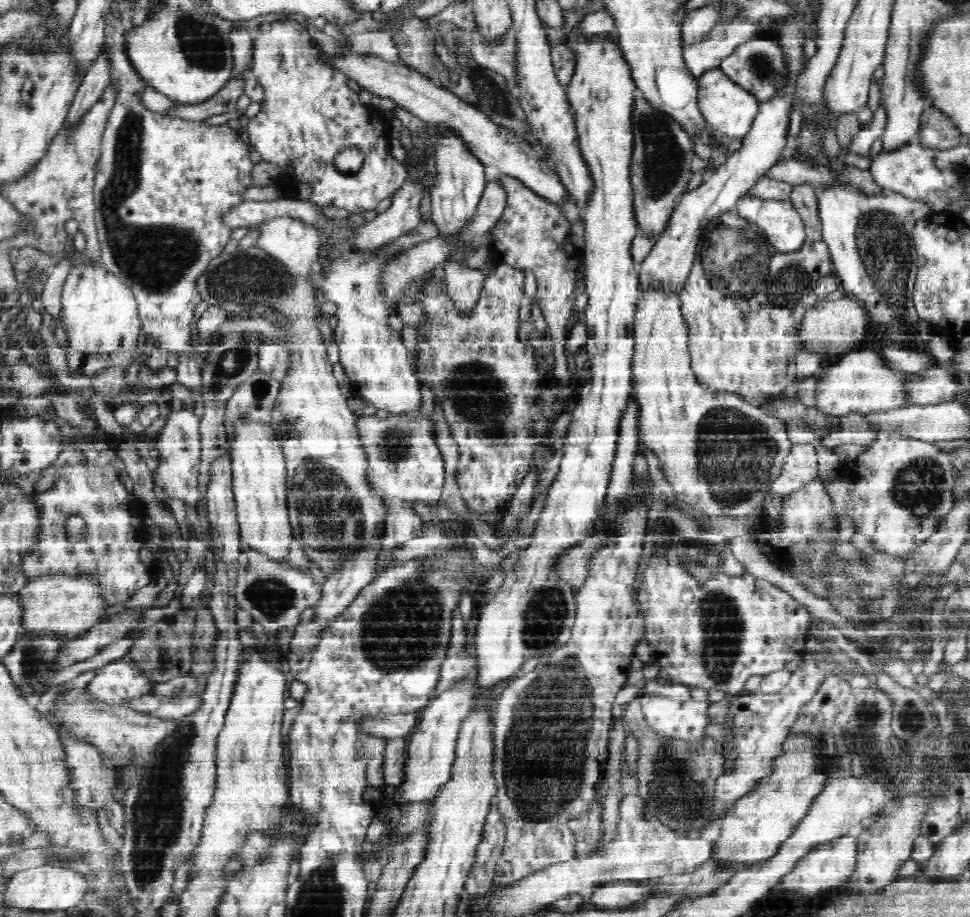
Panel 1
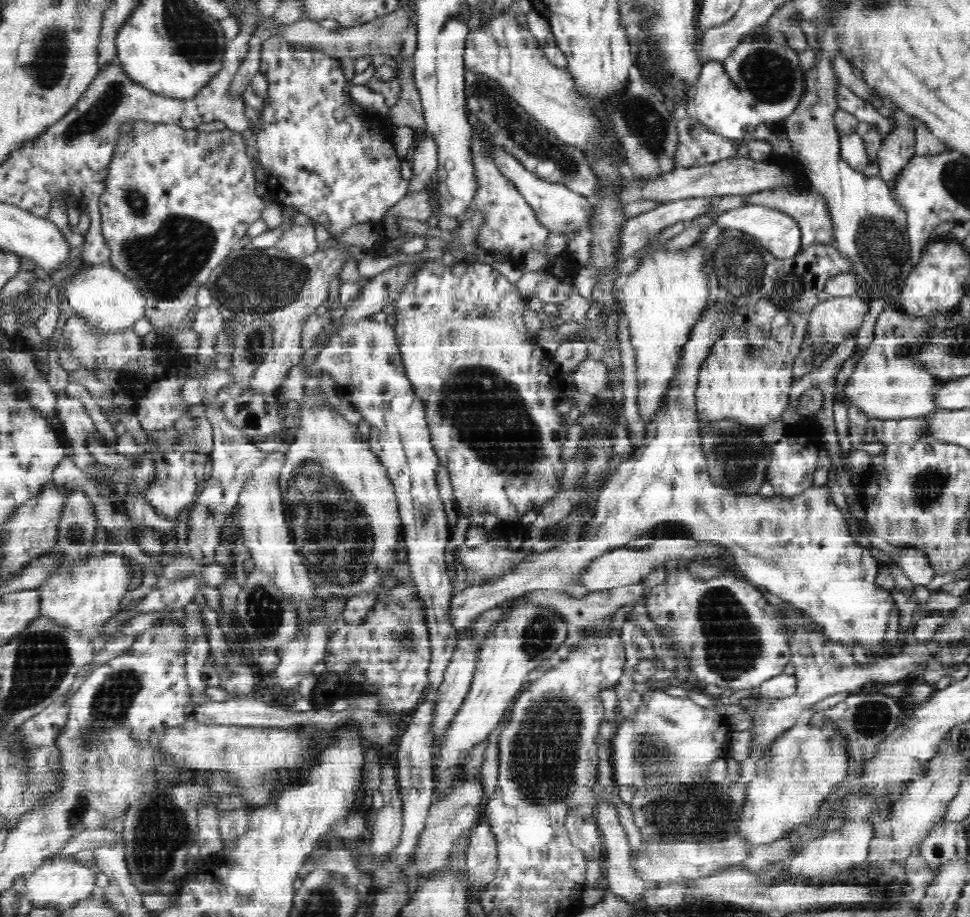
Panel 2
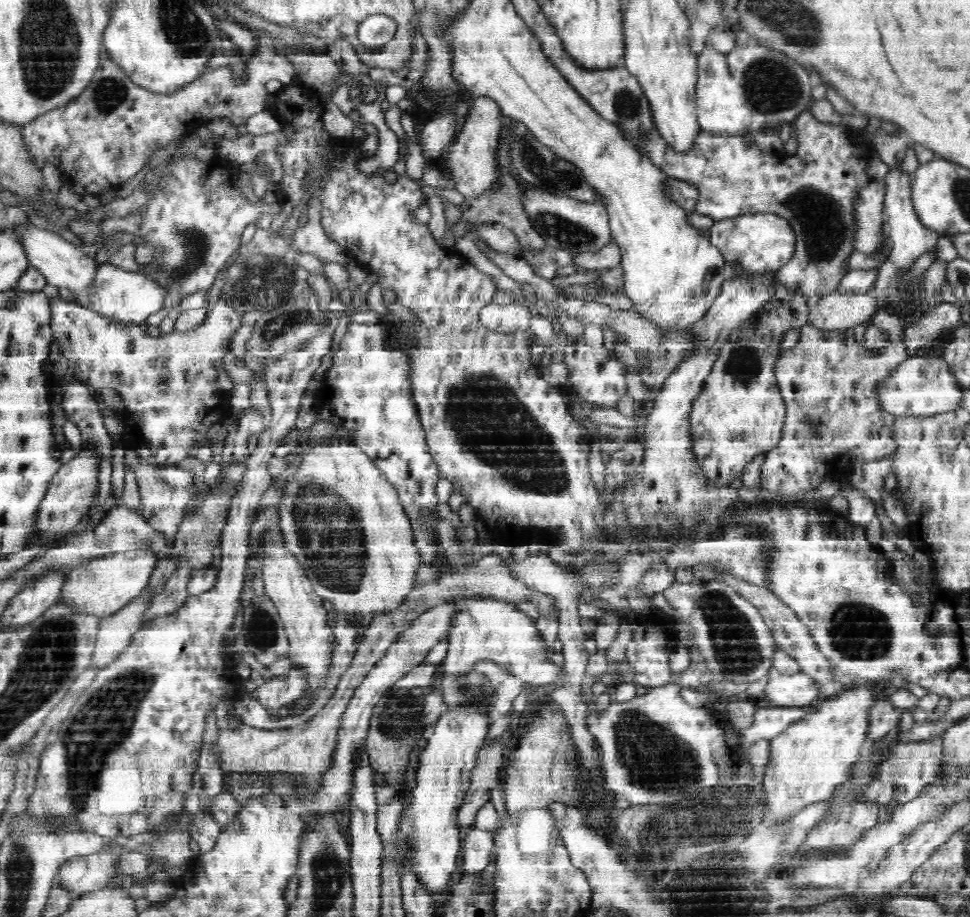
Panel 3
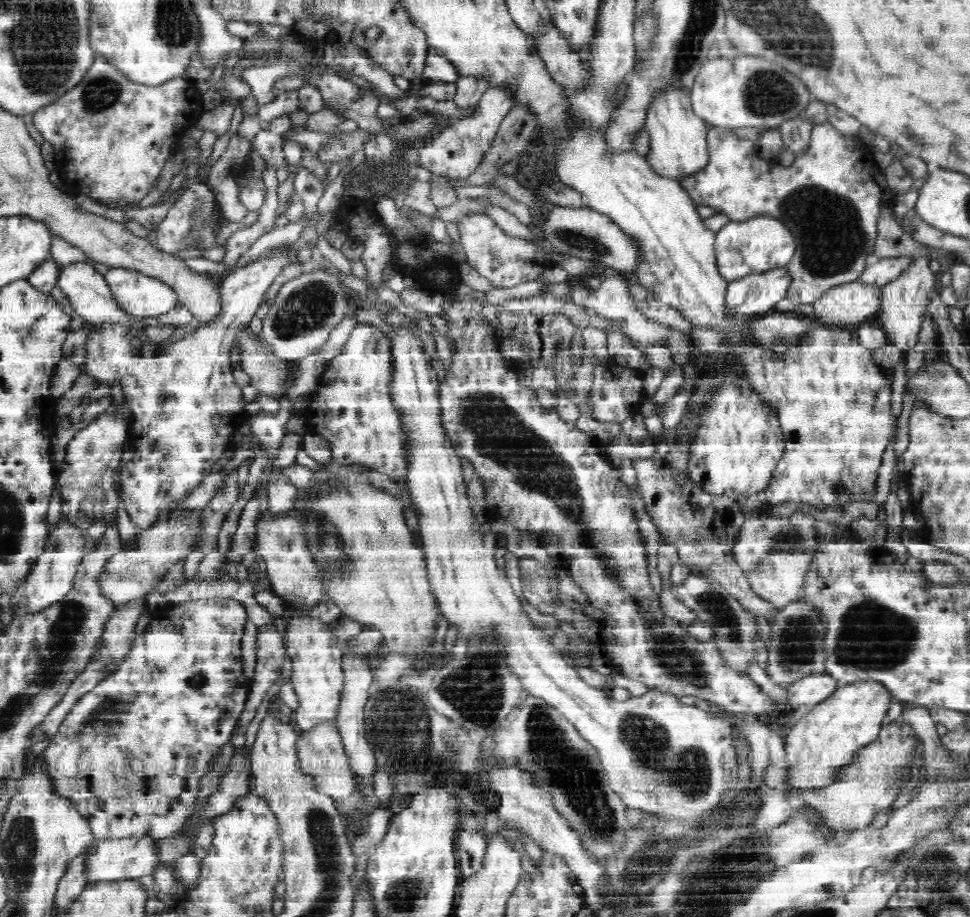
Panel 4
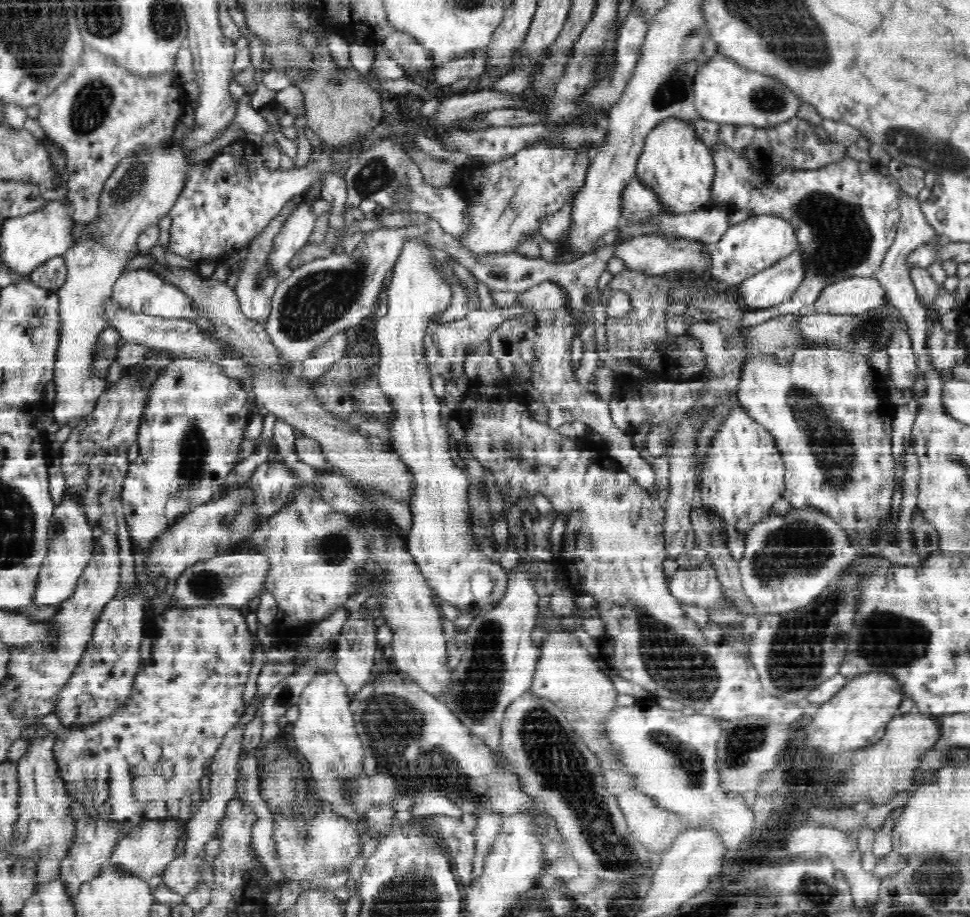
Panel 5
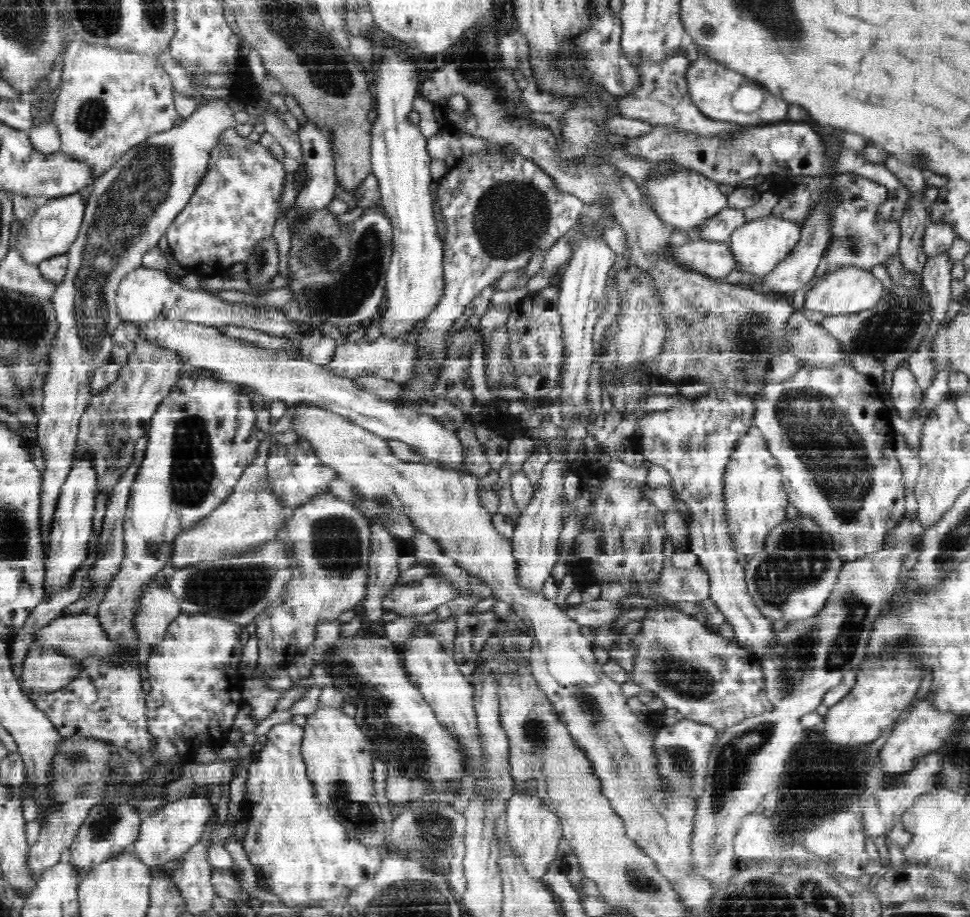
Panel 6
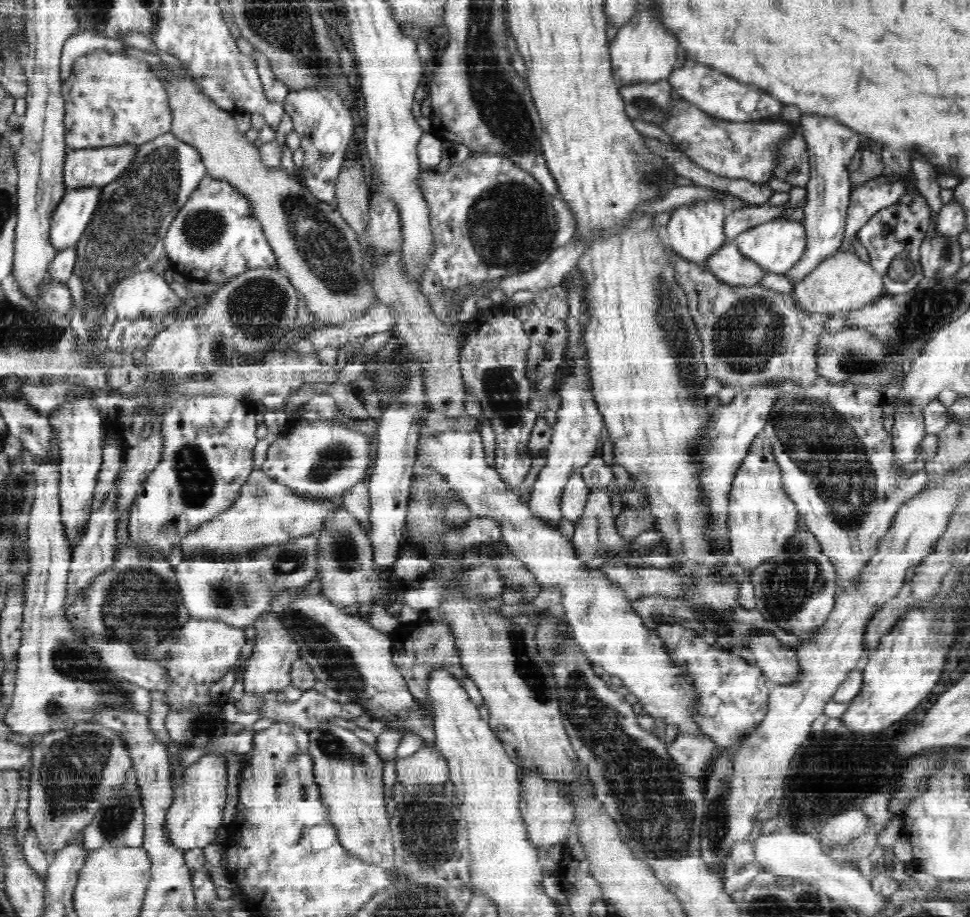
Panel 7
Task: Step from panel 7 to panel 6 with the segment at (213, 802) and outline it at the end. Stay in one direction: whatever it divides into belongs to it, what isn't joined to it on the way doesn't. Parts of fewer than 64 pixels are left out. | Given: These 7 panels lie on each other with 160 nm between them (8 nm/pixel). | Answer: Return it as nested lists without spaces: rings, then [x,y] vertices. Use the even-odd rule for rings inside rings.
[[[191,796],[158,807],[152,816],[141,820],[138,836],[130,844],[129,852],[150,870],[182,858],[186,850],[198,842],[204,825],[211,816],[210,807],[206,802],[207,799],[202,796]]]

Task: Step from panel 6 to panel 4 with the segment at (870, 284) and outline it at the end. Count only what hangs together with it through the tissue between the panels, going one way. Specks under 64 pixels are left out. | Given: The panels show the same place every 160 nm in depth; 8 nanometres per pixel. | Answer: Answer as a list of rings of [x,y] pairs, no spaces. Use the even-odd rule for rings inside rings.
[[[858,281],[830,288],[813,302],[811,318],[817,324],[843,328],[846,324],[868,323],[880,310],[880,288]]]

